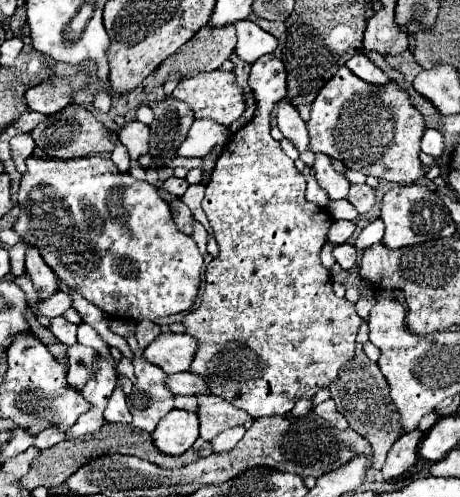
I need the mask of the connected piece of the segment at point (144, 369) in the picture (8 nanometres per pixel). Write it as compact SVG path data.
M132 356L136 384L128 396L128 408L134 418L134 426L146 432L154 432L156 424L174 408L174 394L164 386L166 374L144 360L144 356Z

